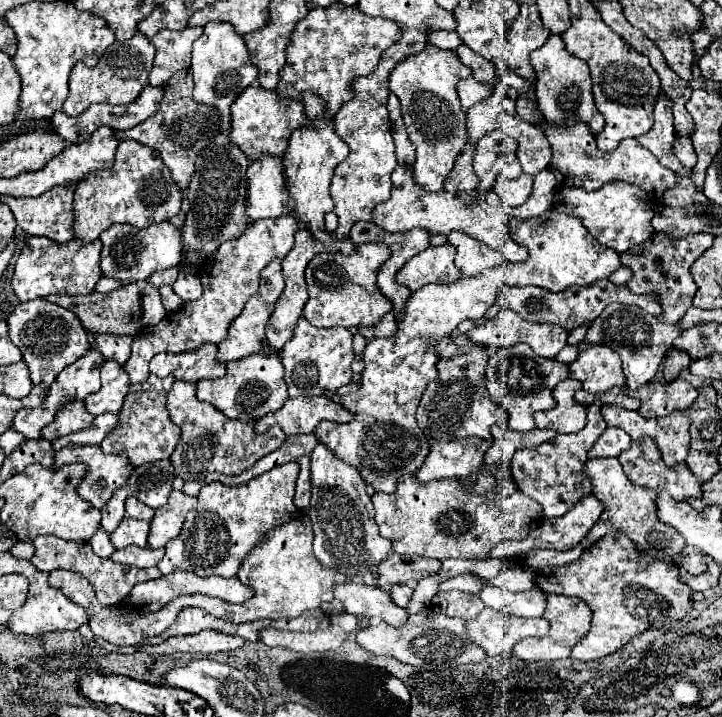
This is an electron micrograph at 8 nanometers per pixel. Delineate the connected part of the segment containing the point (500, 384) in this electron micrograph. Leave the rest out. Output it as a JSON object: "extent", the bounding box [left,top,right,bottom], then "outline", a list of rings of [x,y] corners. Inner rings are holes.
{"extent":[486,343,568,431],"outline":[[[516,343],[510,347],[498,349],[486,367],[486,387],[492,395],[492,401],[502,405],[508,411],[510,417],[510,427],[514,431],[530,431],[534,427],[532,415],[536,411],[544,411],[554,407],[554,397],[552,389],[556,387],[558,381],[568,379],[568,365],[558,363],[556,359],[546,359],[536,355],[530,345],[526,343]]]}

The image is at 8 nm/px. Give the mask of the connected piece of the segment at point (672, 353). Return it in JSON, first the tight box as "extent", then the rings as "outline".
{"extent":[662,347,692,381],"outline":[[[676,347],[668,349],[668,353],[666,353],[666,365],[664,365],[664,369],[662,369],[664,379],[666,379],[666,381],[676,379],[676,377],[680,375],[680,371],[690,365],[690,361],[692,361],[692,359],[688,357],[686,351],[676,349]]]}

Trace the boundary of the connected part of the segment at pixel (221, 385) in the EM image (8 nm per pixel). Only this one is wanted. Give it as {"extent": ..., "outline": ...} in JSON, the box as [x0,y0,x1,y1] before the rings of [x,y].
{"extent":[196,355,288,421],"outline":[[[250,355],[238,361],[226,363],[228,373],[220,379],[202,379],[198,381],[196,397],[200,401],[212,403],[230,419],[240,421],[258,421],[270,411],[278,411],[288,399],[284,371],[278,355]]]}

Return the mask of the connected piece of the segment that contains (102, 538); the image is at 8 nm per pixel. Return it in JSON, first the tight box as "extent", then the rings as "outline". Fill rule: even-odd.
{"extent":[90,527,114,559],"outline":[[[98,527],[98,531],[92,535],[90,545],[92,545],[92,551],[94,551],[98,557],[108,559],[108,557],[114,553],[114,547],[112,547],[112,543],[110,543],[110,539],[108,539],[108,533],[106,533],[102,527]]]}

